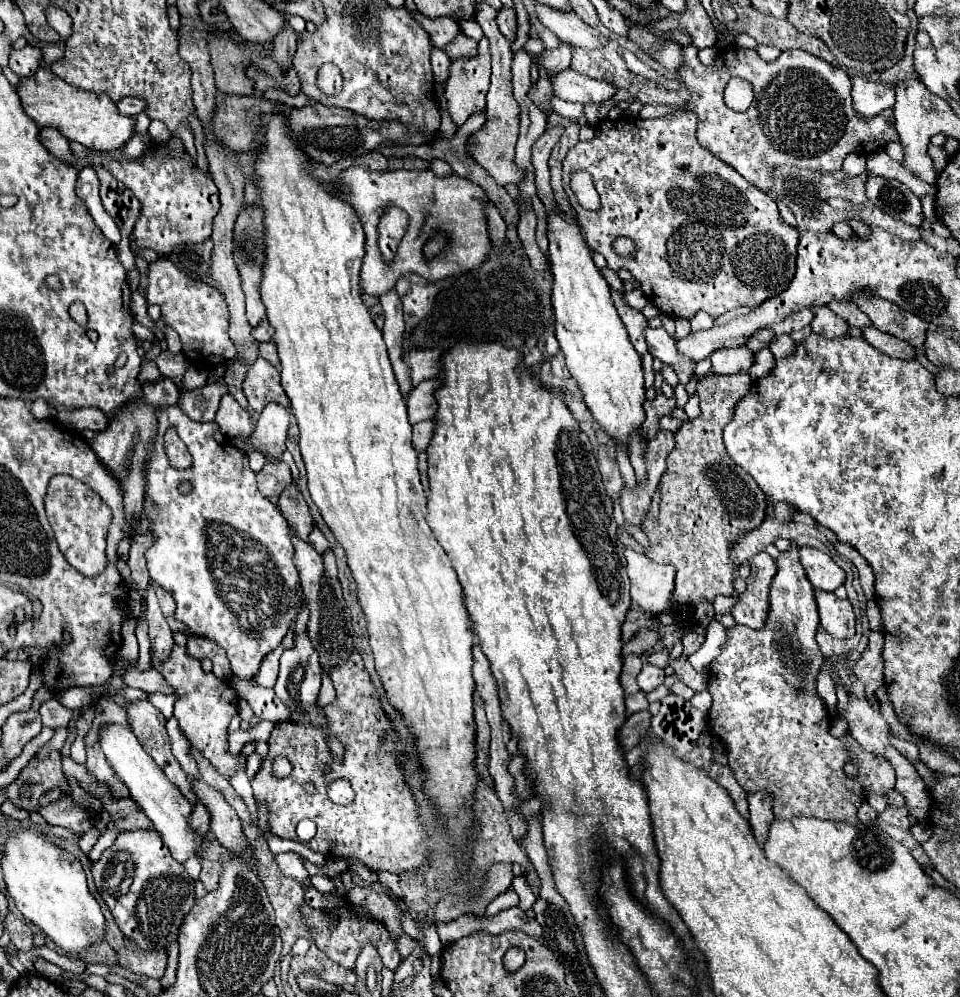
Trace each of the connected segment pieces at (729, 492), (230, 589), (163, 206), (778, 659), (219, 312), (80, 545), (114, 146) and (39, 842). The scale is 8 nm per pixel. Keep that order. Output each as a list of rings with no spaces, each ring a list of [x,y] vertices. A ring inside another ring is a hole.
[[[746,372],[732,374],[732,376],[716,376],[716,374],[706,374],[706,376],[702,376],[702,380],[698,382],[698,398],[700,398],[702,414],[700,414],[698,418],[694,418],[694,420],[684,422],[684,424],[680,426],[680,430],[674,434],[676,446],[674,446],[674,450],[670,452],[670,456],[668,456],[668,460],[666,460],[666,472],[662,474],[662,480],[660,480],[660,486],[658,486],[658,490],[660,490],[660,510],[658,510],[658,516],[652,518],[650,514],[646,514],[646,516],[644,516],[644,522],[642,522],[642,530],[644,530],[644,534],[646,534],[648,540],[650,540],[650,546],[644,550],[644,554],[646,554],[648,558],[656,560],[656,562],[672,564],[672,566],[676,568],[676,586],[674,586],[674,592],[672,592],[672,604],[674,604],[672,610],[678,612],[678,616],[682,618],[682,622],[688,624],[688,626],[694,626],[694,624],[696,624],[696,620],[692,620],[692,616],[694,616],[692,610],[696,608],[698,602],[714,602],[716,596],[732,596],[732,594],[734,594],[734,578],[736,578],[736,574],[738,574],[738,564],[732,562],[730,550],[732,550],[732,546],[736,544],[738,538],[742,538],[744,534],[756,530],[756,528],[764,522],[764,518],[766,518],[766,496],[764,496],[764,492],[760,490],[760,486],[758,486],[738,464],[734,464],[734,462],[728,458],[728,454],[726,454],[726,450],[724,450],[724,444],[722,444],[722,430],[724,430],[724,426],[730,422],[730,418],[734,416],[734,406],[748,394],[750,384],[752,384],[752,378],[750,378]]]
[[[156,406],[156,420],[158,420],[158,432],[150,444],[150,458],[146,460],[144,464],[144,480],[146,480],[146,488],[144,488],[144,506],[150,508],[150,506],[156,506],[156,514],[154,516],[148,516],[148,512],[144,512],[144,518],[150,522],[150,534],[154,538],[152,546],[146,550],[146,562],[148,562],[148,572],[150,572],[150,578],[152,582],[156,582],[160,588],[164,588],[166,592],[172,594],[172,598],[176,600],[176,618],[180,622],[184,622],[188,626],[188,630],[196,636],[206,636],[214,642],[218,642],[226,652],[228,652],[228,660],[230,660],[230,666],[232,666],[232,674],[240,676],[240,678],[252,678],[258,674],[258,666],[262,662],[262,658],[272,652],[274,648],[278,648],[290,628],[290,622],[296,620],[296,614],[302,610],[302,606],[298,604],[296,600],[296,588],[298,588],[298,570],[292,562],[294,558],[294,544],[290,540],[290,528],[288,528],[288,522],[282,518],[280,510],[260,494],[258,486],[256,486],[256,474],[250,470],[248,466],[248,458],[244,452],[240,452],[236,446],[234,446],[234,454],[228,452],[226,444],[226,436],[220,432],[220,426],[216,422],[192,422],[186,414],[180,412],[178,406]],[[168,428],[174,428],[180,436],[180,440],[186,444],[188,452],[192,454],[192,468],[188,470],[176,470],[170,466],[166,454],[164,454],[164,432]],[[186,480],[186,482],[192,482],[192,492],[190,494],[180,494],[178,492],[178,484]]]
[[[178,138],[164,142],[158,154],[148,152],[136,162],[102,162],[102,168],[130,188],[142,204],[140,218],[132,232],[138,248],[150,248],[160,256],[168,256],[178,244],[200,244],[210,238],[212,220],[220,210],[218,188],[196,162],[184,156],[184,146]],[[164,152],[170,156],[164,156]]]
[[[796,546],[790,552],[782,552],[776,560],[778,572],[770,588],[770,616],[764,630],[752,630],[748,626],[736,624],[726,630],[726,644],[722,654],[710,664],[708,692],[712,694],[712,708],[708,714],[708,728],[712,734],[726,742],[726,752],[730,768],[738,784],[746,792],[768,792],[774,800],[776,818],[796,818],[812,816],[822,820],[840,820],[856,824],[856,810],[864,802],[868,792],[886,794],[894,788],[894,768],[888,760],[880,762],[860,748],[852,736],[834,738],[828,728],[828,712],[822,698],[816,694],[816,674],[824,664],[824,656],[814,640],[818,628],[818,604],[814,596],[814,586],[806,578],[802,564],[798,560]],[[854,762],[860,770],[858,778],[848,778],[844,774],[844,764]]]
[[[160,258],[148,266],[148,304],[156,304],[162,310],[166,326],[176,330],[182,340],[184,358],[200,370],[212,372],[216,366],[238,358],[236,346],[228,336],[228,310],[224,296],[202,280],[190,280],[168,258]]]
[[[54,476],[46,494],[46,516],[56,534],[60,552],[78,572],[96,576],[106,568],[106,530],[112,514],[98,494],[70,476]]]
[[[42,66],[34,76],[20,78],[18,96],[22,110],[40,126],[56,128],[70,142],[80,142],[88,150],[118,150],[134,134],[134,118],[122,116],[106,94],[94,94],[62,82],[50,68]]]
[[[34,828],[14,830],[2,854],[2,870],[10,896],[20,914],[36,924],[46,938],[60,946],[68,956],[80,956],[92,944],[104,940],[104,916],[96,898],[88,892],[86,874],[80,860],[44,840]]]

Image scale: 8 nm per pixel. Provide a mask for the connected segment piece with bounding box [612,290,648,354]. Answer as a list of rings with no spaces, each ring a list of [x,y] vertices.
[[[612,290],[612,298],[614,298],[616,310],[618,310],[618,314],[620,314],[620,318],[622,318],[624,326],[626,326],[628,334],[630,334],[630,342],[634,344],[636,352],[638,352],[638,354],[646,354],[648,348],[646,348],[646,340],[644,340],[644,334],[642,334],[642,332],[644,332],[644,328],[646,328],[648,322],[646,322],[646,318],[644,318],[644,314],[628,308],[628,306],[624,304],[620,292]]]

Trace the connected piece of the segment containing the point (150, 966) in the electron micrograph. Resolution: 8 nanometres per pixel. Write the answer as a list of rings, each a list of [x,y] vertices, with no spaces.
[[[128,942],[126,948],[118,952],[118,962],[130,972],[160,980],[166,970],[166,952],[146,952],[140,950],[134,942]]]

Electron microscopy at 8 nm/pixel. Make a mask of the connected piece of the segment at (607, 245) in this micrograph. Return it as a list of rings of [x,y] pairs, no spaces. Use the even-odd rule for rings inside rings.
[[[676,110],[676,112],[668,114],[668,116],[654,118],[654,120],[640,120],[640,118],[628,118],[628,116],[622,116],[618,120],[600,120],[594,126],[594,134],[596,136],[592,140],[588,140],[588,142],[578,142],[564,158],[564,178],[562,178],[564,180],[564,190],[568,194],[568,200],[570,200],[572,208],[576,210],[578,222],[582,226],[582,232],[584,232],[584,238],[586,238],[590,250],[592,252],[600,252],[608,260],[608,268],[612,268],[616,272],[620,268],[632,272],[632,276],[640,282],[640,288],[642,288],[644,296],[648,298],[648,302],[654,304],[662,314],[668,314],[672,318],[692,318],[698,310],[704,310],[710,316],[718,318],[718,316],[722,316],[722,314],[726,314],[726,312],[730,312],[732,308],[738,308],[738,306],[756,308],[762,302],[766,302],[768,298],[774,298],[774,296],[782,294],[788,288],[788,284],[790,284],[790,280],[794,278],[794,272],[796,272],[798,230],[788,226],[782,220],[776,202],[766,192],[762,192],[756,186],[752,186],[732,166],[728,166],[726,162],[718,160],[714,154],[710,154],[710,150],[706,150],[706,148],[702,148],[698,144],[698,140],[696,140],[696,124],[698,124],[696,114],[688,112],[688,110]],[[578,170],[586,170],[594,178],[594,186],[596,186],[596,190],[600,194],[600,200],[602,200],[602,206],[600,206],[598,212],[590,212],[590,210],[582,208],[578,204],[578,200],[576,200],[574,190],[570,188],[570,178]],[[618,236],[626,236],[626,238],[634,240],[634,244],[636,244],[636,254],[634,254],[634,258],[630,258],[630,262],[622,262],[622,258],[612,250],[612,242]]]

